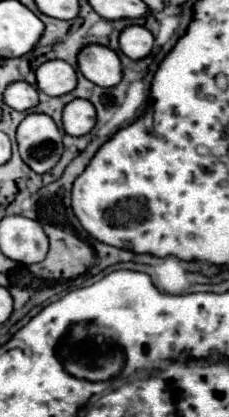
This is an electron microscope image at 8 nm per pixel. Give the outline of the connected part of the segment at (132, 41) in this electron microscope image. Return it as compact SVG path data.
M126 26L120 32L120 50L132 58L132 60L140 60L144 56L150 54L152 46L154 46L154 36L144 28L144 26Z

